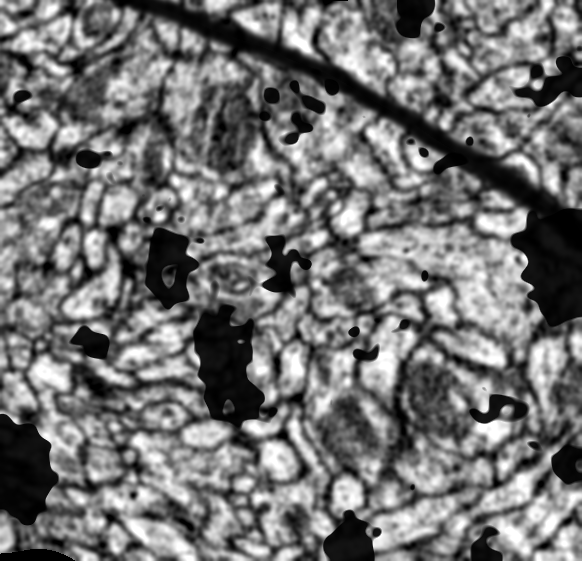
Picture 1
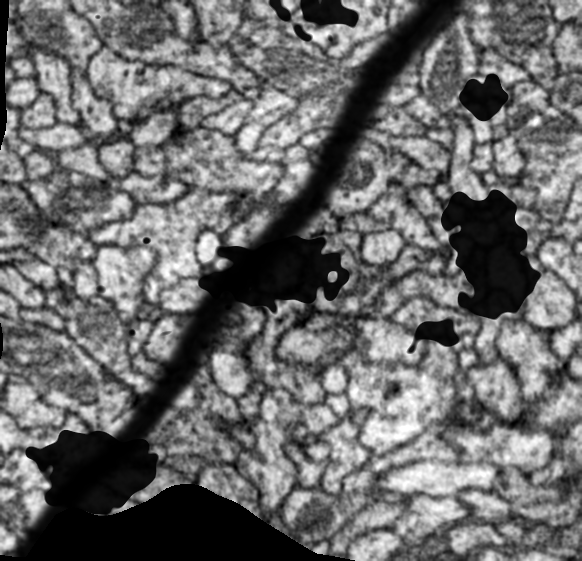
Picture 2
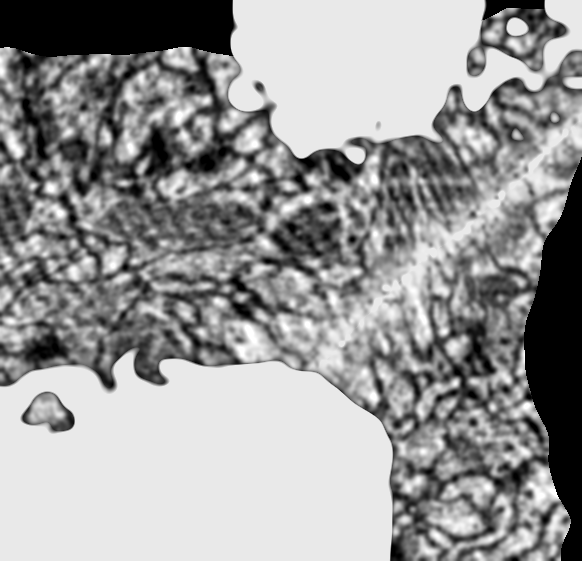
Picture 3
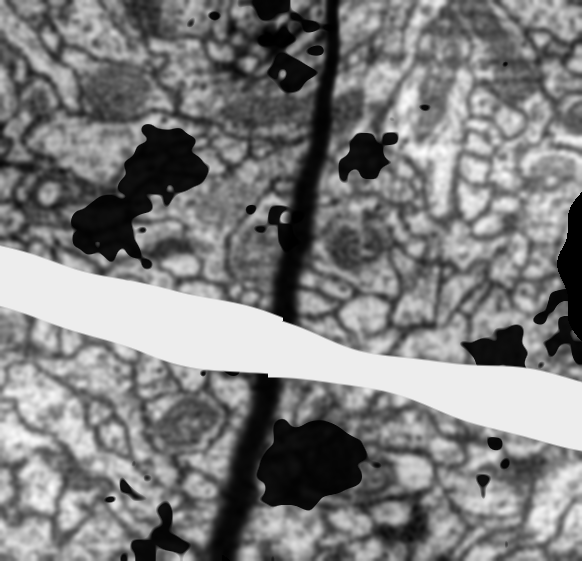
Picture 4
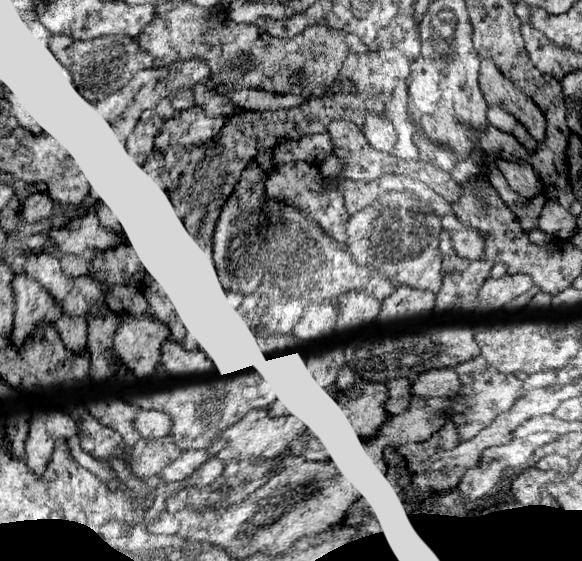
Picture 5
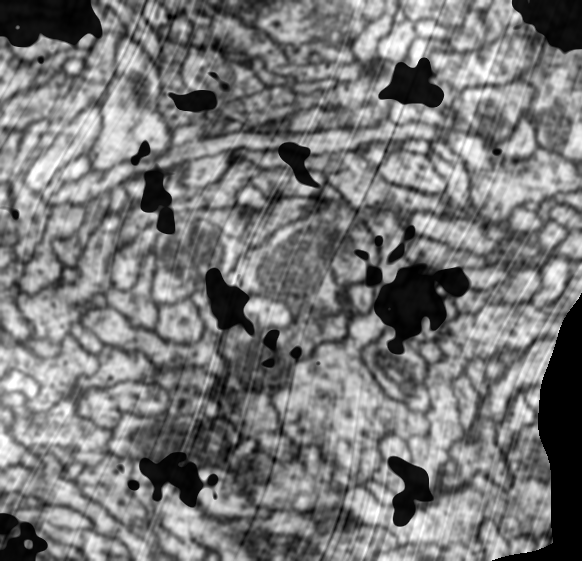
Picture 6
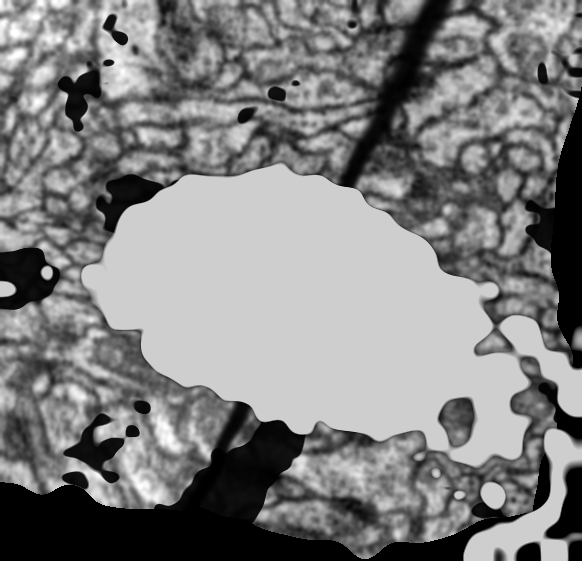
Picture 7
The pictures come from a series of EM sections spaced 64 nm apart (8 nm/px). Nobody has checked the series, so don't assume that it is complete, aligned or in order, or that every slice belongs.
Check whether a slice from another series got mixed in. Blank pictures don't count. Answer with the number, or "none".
none

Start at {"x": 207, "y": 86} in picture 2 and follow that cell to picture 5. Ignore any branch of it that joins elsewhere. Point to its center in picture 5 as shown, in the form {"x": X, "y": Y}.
{"x": 63, "y": 162}

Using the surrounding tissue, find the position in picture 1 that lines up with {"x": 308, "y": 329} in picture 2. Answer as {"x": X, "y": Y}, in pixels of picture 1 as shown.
{"x": 267, "y": 430}

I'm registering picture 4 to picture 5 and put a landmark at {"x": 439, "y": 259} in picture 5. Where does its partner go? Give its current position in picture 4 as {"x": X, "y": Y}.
{"x": 395, "y": 263}

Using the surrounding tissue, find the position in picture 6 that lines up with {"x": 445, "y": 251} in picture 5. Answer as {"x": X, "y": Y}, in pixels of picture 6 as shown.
{"x": 150, "y": 280}

